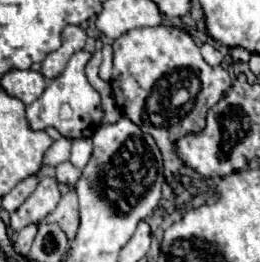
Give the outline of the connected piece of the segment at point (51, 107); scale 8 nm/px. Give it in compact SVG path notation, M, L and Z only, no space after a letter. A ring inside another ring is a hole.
M79 50L71 56L67 68L49 82L45 92L27 106L27 120L33 130L45 130L47 126L55 126L61 136L65 138L91 138L93 132L99 128L103 120L103 110L101 110L101 96L99 92L87 82L85 76L85 64L91 60L91 52Z

